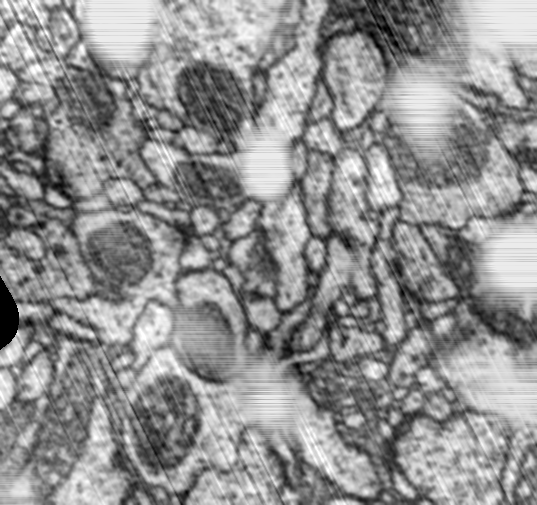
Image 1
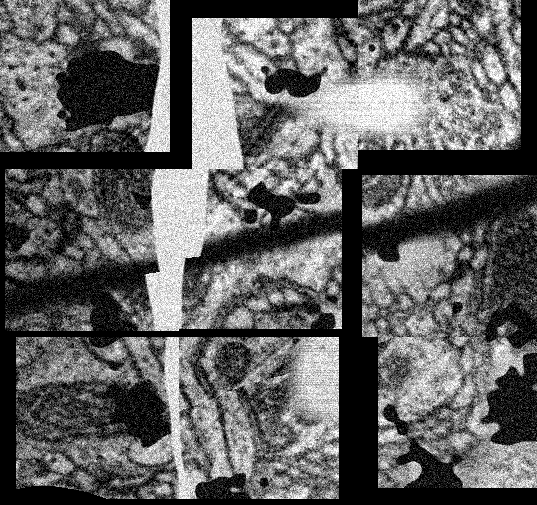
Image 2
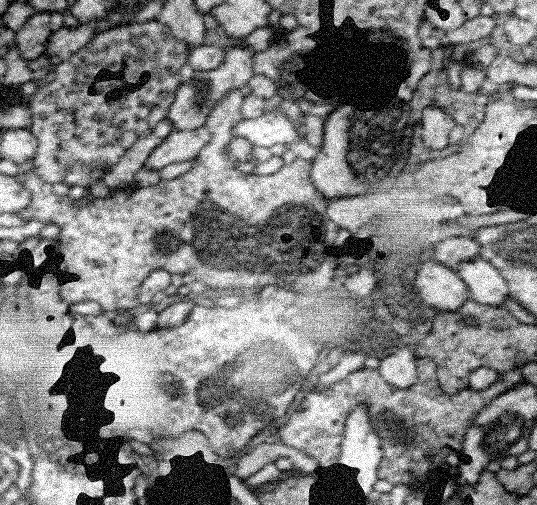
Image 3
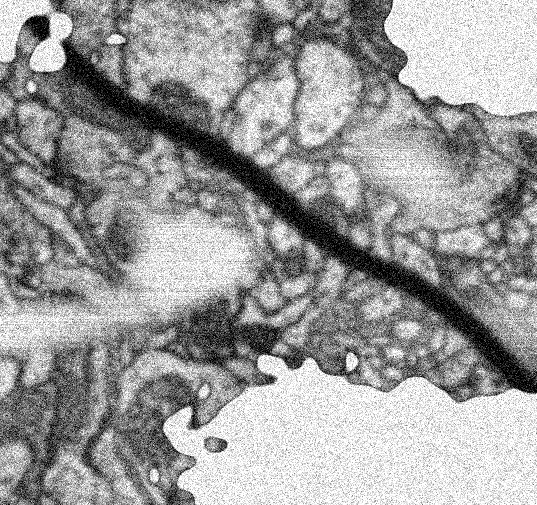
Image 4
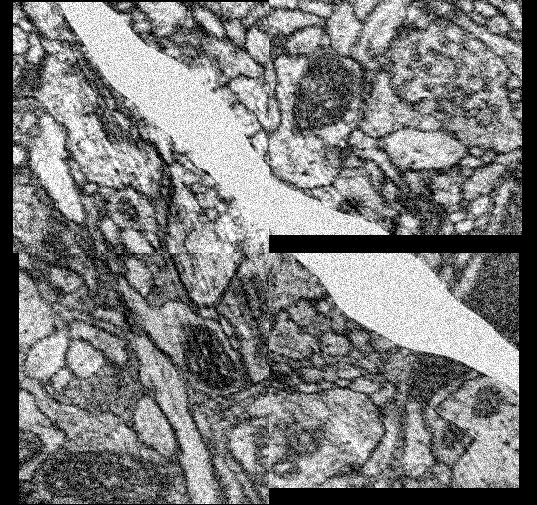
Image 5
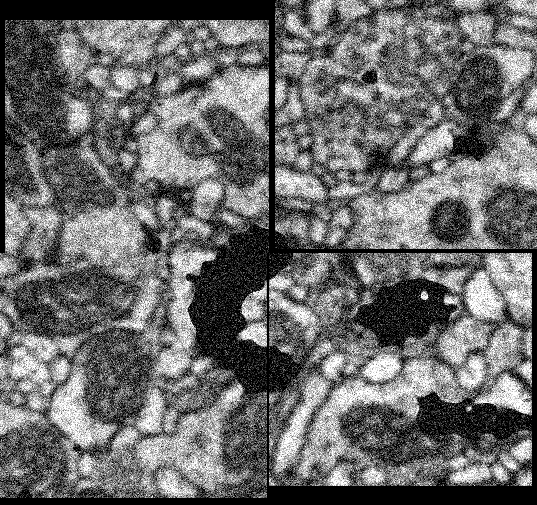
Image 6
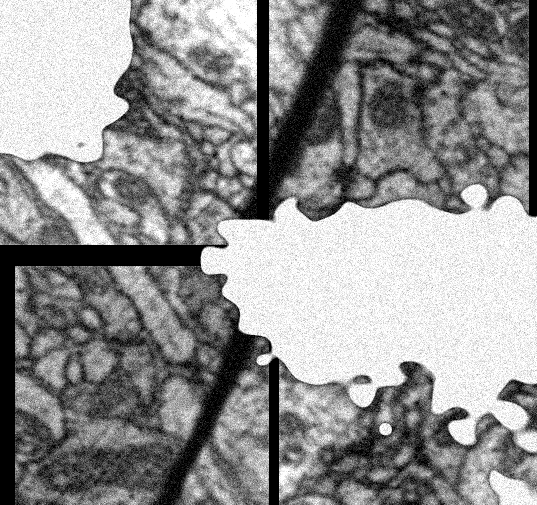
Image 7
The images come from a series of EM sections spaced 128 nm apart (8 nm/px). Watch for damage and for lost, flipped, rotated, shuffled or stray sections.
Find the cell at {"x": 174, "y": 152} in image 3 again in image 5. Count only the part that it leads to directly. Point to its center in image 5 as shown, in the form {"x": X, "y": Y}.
{"x": 420, "y": 151}

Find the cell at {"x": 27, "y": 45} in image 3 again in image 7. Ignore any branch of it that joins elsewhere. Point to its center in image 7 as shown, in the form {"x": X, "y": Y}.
{"x": 472, "y": 44}

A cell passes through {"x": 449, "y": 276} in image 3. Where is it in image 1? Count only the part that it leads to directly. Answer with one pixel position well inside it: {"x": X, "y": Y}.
{"x": 38, "y": 373}

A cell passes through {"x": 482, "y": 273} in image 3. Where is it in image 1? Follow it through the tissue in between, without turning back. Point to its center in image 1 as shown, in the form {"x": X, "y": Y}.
{"x": 0, "y": 386}

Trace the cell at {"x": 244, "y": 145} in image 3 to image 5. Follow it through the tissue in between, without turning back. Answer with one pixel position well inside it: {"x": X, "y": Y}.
{"x": 258, "y": 100}

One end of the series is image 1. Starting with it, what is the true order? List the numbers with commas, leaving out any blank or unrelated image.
1, 4, 7, 5, 2, 6, 3

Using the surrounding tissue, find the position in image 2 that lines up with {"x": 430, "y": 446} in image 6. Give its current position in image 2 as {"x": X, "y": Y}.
{"x": 56, "y": 420}

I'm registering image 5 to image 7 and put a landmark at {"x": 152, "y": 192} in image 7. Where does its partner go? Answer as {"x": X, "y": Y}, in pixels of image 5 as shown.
{"x": 148, "y": 222}

